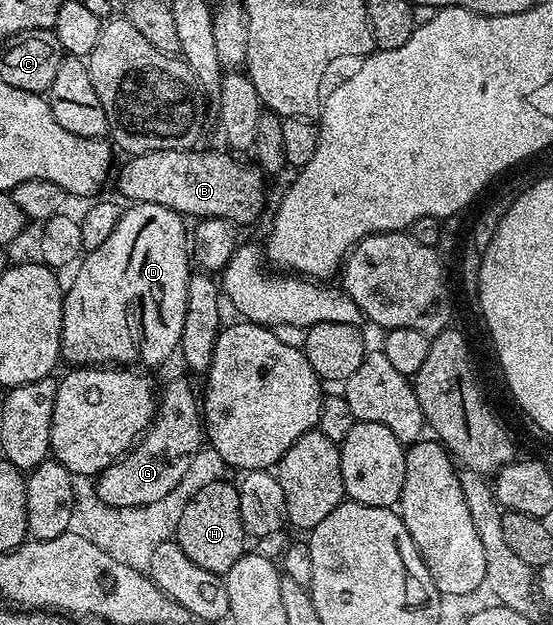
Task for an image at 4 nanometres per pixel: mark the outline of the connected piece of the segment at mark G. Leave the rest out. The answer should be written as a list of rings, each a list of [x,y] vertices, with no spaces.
[[[176,377],[165,383],[161,393],[159,390],[152,424],[144,430],[136,444],[95,478],[98,498],[116,508],[142,507],[143,504],[155,503],[182,483],[182,475],[189,469],[194,455],[205,445],[202,405],[197,390],[195,393],[190,382]]]

